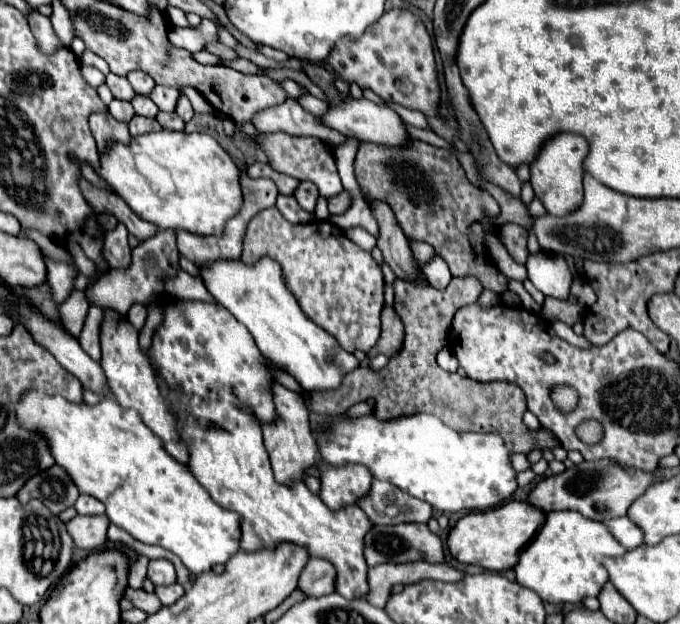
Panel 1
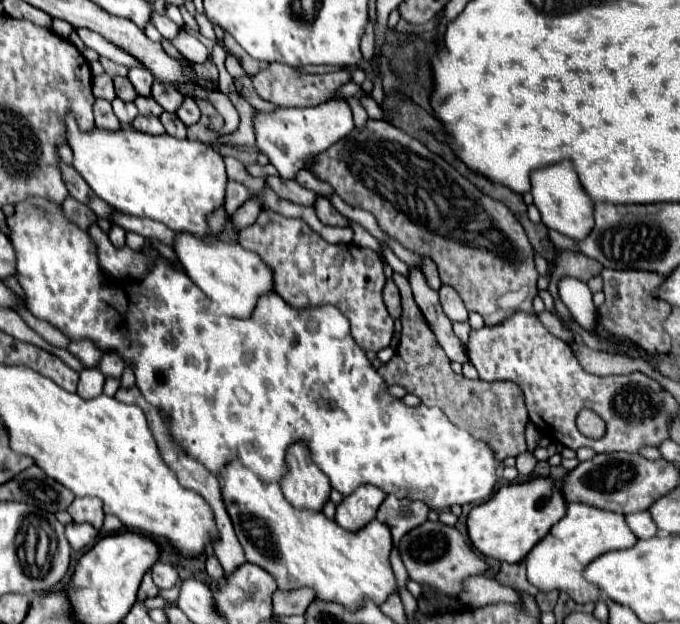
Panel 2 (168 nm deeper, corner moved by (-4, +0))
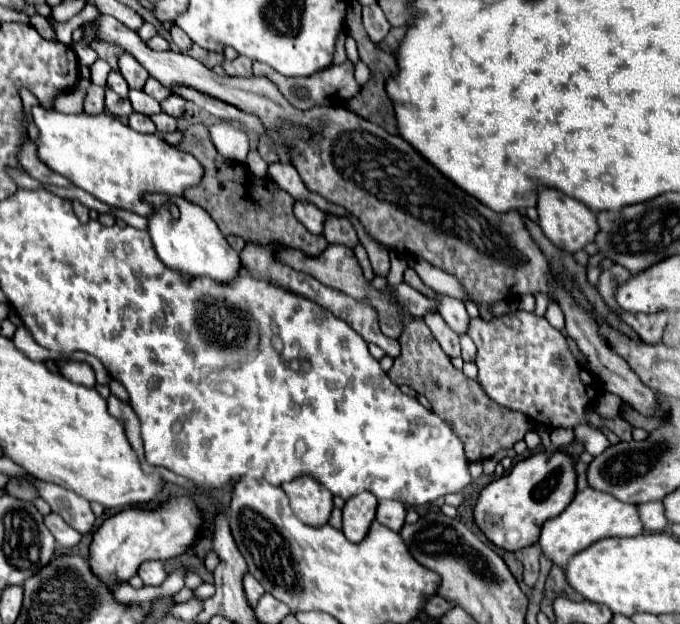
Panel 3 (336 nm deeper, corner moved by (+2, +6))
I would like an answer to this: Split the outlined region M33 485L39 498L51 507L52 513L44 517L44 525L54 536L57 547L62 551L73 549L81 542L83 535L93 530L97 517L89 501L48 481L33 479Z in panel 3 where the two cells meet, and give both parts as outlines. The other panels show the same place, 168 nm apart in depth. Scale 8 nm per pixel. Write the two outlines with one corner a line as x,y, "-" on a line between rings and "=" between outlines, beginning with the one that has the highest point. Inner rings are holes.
33,479
33,485
39,498
48,502
52,512
59,514
72,528
83,535
92,532
97,517
92,512
88,500
77,496
74,491
68,491
48,481
=
55,512
48,513
44,517
44,525
48,528
49,532
54,536
57,547
62,551
67,551
70,548
76,547
82,540
83,534
72,528
67,524
59,514

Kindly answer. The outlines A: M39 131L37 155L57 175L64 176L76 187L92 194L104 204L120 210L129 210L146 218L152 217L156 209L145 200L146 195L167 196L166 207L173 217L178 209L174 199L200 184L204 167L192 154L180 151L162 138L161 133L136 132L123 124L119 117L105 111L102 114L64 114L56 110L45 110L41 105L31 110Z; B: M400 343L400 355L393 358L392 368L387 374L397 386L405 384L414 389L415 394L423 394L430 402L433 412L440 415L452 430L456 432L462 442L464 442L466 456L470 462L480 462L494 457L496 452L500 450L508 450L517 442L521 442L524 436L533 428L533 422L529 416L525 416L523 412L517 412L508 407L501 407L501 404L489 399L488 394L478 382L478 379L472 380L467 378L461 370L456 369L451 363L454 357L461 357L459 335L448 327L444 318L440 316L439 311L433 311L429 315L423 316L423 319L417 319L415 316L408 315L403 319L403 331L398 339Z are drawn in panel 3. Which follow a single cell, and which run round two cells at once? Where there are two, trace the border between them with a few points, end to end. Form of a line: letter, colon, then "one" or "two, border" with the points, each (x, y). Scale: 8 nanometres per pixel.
A: one
B: two, border (423, 319), (423, 322), (441, 349), (451, 358)

